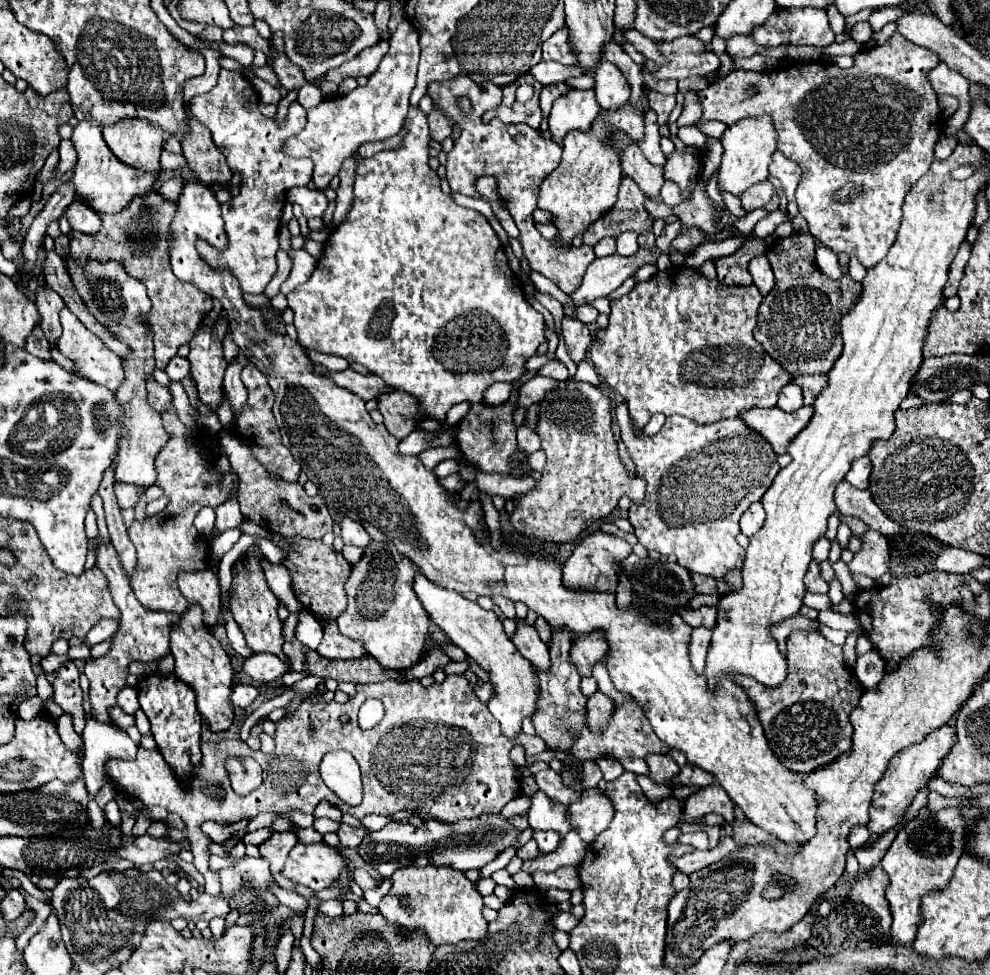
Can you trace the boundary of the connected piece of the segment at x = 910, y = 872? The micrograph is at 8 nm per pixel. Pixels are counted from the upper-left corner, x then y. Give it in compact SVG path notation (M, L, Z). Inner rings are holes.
M921 809L919 815L911 823L907 823L905 829L899 831L897 839L881 859L881 867L889 875L885 897L889 901L893 915L893 925L891 925L893 943L897 945L913 943L921 921L919 915L921 897L931 891L941 891L949 885L959 855L965 849L965 841L963 841L965 825L967 823L963 821L959 809L941 809L937 813L929 813L927 809Z

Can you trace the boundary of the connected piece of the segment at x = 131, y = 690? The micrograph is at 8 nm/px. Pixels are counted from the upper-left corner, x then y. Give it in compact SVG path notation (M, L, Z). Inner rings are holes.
M125 687L119 697L117 697L117 705L125 711L125 713L135 713L139 711L139 687Z

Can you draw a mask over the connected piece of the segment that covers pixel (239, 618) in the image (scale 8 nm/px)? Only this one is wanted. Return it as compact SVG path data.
M249 547L233 565L233 587L231 587L231 613L233 619L237 621L237 625L241 627L247 645L255 651L255 653L275 653L279 655L283 661L287 661L287 657L281 651L283 645L283 637L281 637L281 621L277 617L277 605L279 599L271 593L263 567L261 567L261 559L255 555L255 549Z

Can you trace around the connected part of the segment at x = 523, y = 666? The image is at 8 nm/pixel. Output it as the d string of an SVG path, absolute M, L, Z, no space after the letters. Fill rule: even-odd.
M421 573L415 575L413 589L417 593L417 599L423 603L431 623L435 623L457 647L461 647L473 661L477 661L483 669L489 671L497 693L487 703L487 707L493 713L493 717L501 723L503 735L509 739L515 737L521 731L521 719L531 717L535 711L537 679L533 675L533 665L515 651L515 645L505 635L503 625L493 611L481 609L477 603L467 601L457 591L449 591L433 585Z

